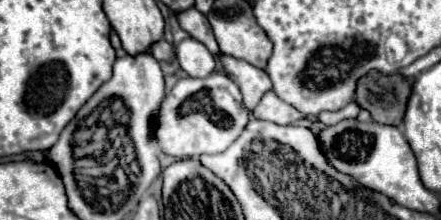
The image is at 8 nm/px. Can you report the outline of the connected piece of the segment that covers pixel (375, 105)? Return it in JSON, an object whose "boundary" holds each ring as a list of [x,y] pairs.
{"boundary":[[[367,74],[359,80],[357,86],[357,102],[361,108],[371,110],[375,122],[387,122],[391,126],[403,124],[403,110],[407,106],[407,98],[411,94],[411,82],[401,76],[383,76],[383,74]]]}

